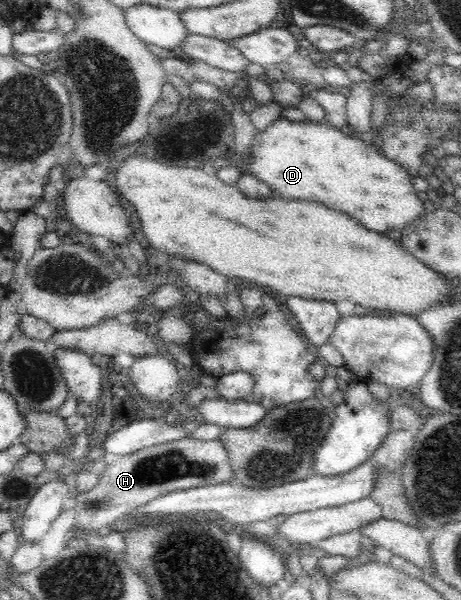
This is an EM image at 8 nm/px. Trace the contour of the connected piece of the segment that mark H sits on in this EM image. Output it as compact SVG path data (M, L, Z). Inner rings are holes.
M183 437L166 444L140 449L126 456L118 456L110 466L99 469L99 481L92 490L74 495L66 504L75 514L68 538L81 536L85 530L92 534L99 529L107 531L114 520L122 519L134 508L143 506L162 494L190 487L226 483L232 476L228 453L218 439L202 441Z

